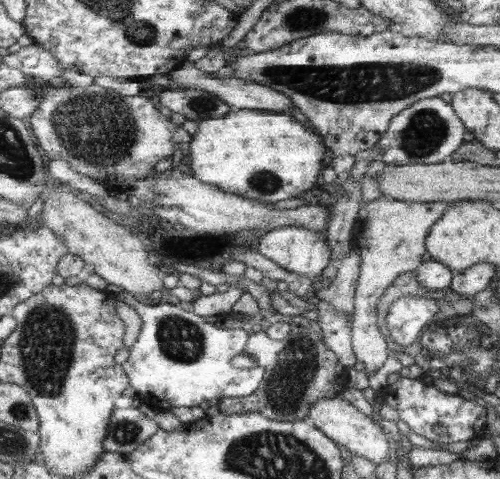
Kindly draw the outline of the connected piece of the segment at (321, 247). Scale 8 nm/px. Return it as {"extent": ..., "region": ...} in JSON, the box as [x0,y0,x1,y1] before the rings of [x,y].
{"extent":[258,226,334,275],"region":[[[294,226],[278,228],[260,236],[258,250],[281,268],[298,275],[321,275],[324,268],[332,264],[334,256],[334,250],[329,247],[327,240],[323,239],[323,235]]]}

